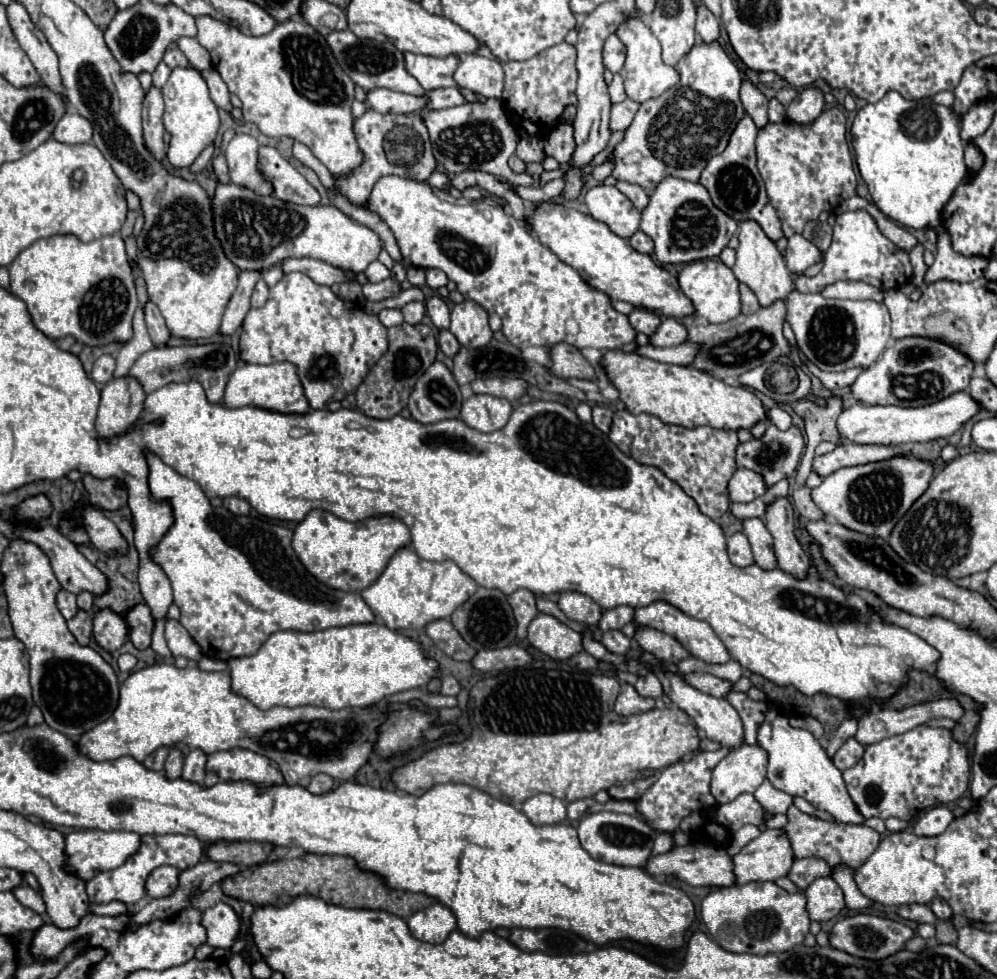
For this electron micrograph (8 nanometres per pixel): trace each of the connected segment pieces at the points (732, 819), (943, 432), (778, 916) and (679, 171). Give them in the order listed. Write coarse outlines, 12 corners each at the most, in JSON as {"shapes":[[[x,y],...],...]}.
{"shapes":[[[752,794],[718,806],[714,820],[730,830],[762,826],[766,812]],[[968,392],[918,408],[846,408],[856,444],[910,446],[958,432],[980,404]],[[714,890],[700,914],[728,952],[786,952],[810,930],[804,894]],[[698,42],[606,162],[648,194],[698,182],[746,114],[740,72]]]}

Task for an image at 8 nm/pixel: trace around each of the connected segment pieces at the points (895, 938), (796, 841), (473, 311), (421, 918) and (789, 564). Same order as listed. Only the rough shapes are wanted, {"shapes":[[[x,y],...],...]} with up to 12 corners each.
{"shapes":[[[856,914],[830,932],[830,946],[858,958],[898,952],[914,930]],[[788,810],[796,858],[858,868],[878,846],[868,826]],[[470,300],[452,308],[450,332],[464,348],[492,340],[486,310]],[[432,904],[408,918],[414,938],[440,944],[456,916]],[[792,504],[768,506],[780,570],[808,578],[810,558],[794,536]]]}

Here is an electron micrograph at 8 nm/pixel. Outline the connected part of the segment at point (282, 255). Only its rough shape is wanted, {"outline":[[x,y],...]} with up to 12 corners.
{"outline":[[240,184],[212,196],[240,270],[316,258],[364,272],[382,240],[334,206]]}

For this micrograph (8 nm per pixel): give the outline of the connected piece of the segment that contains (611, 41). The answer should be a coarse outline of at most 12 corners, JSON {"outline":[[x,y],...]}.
{"outline":[[614,34],[604,42],[602,58],[610,72],[622,70],[626,50]]}

